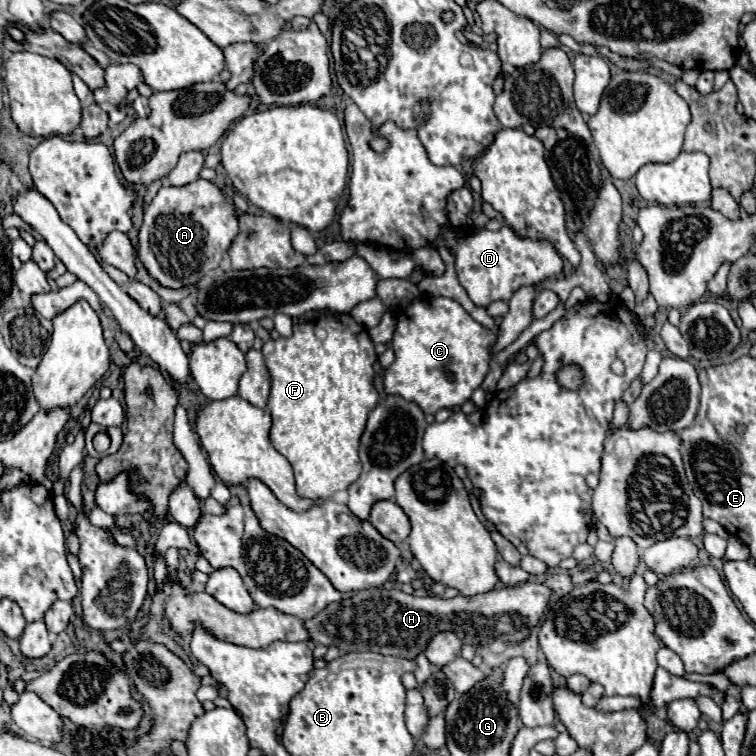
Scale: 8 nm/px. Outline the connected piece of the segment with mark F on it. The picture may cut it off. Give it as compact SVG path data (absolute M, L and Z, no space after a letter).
M330 315L324 317L324 323L320 319L308 321L304 325L294 325L294 333L290 337L282 337L278 341L268 341L262 345L262 355L266 359L266 367L270 371L270 381L272 381L272 391L270 391L270 399L268 399L268 413L272 415L272 431L270 431L270 439L274 449L284 455L288 459L288 463L292 465L294 477L296 477L296 493L300 497L306 499L328 499L332 497L336 491L348 489L358 477L360 477L360 459L358 459L358 447L360 447L360 435L364 431L364 423L368 419L368 411L372 411L372 407L376 407L378 403L378 391L374 387L374 363L376 363L376 351L374 351L374 343L368 337L368 331L358 325L350 315Z

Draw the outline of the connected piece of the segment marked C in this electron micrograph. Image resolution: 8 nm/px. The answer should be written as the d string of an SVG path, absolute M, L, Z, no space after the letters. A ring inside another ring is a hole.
M426 297L430 301L416 301L398 313L398 325L392 339L392 349L396 353L394 363L386 369L384 391L394 395L404 395L404 399L412 399L420 403L424 413L436 415L442 409L454 409L464 405L474 389L478 389L490 371L490 361L494 357L492 347L496 343L496 335L476 323L470 313L454 299L446 297Z

